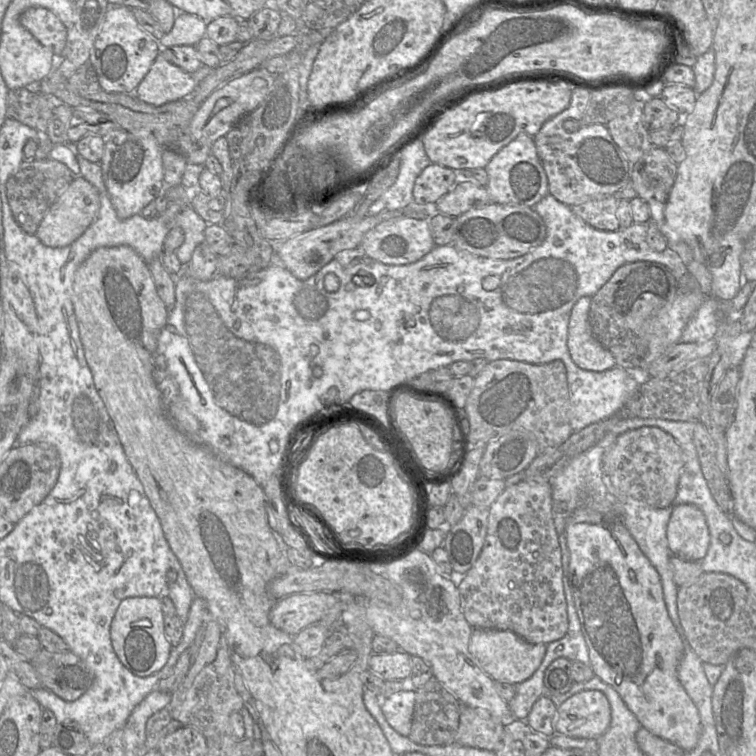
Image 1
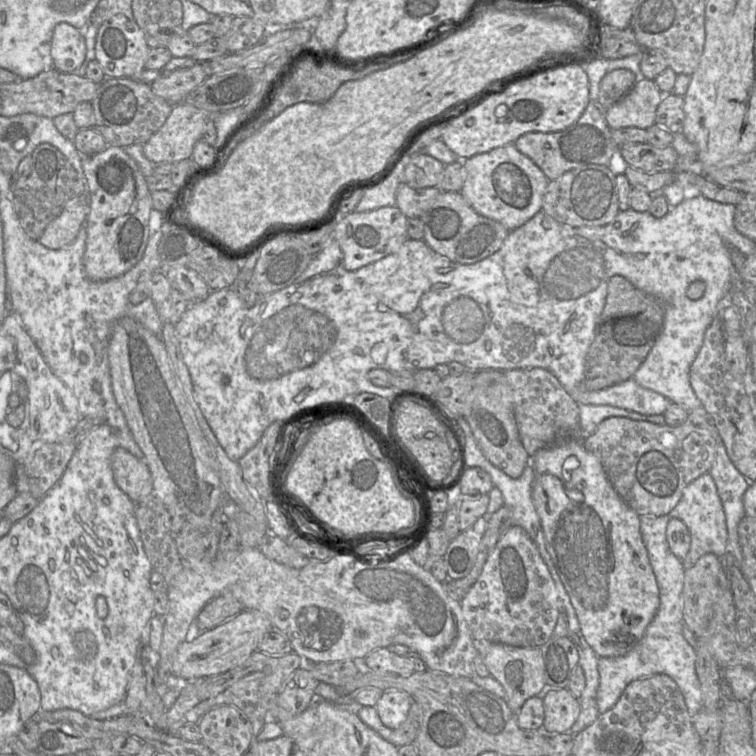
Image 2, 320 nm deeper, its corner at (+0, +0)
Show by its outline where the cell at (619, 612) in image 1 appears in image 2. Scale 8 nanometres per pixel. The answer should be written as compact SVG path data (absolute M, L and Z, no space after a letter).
M564 440L564 442L559 442L556 445L545 447L535 455L531 455L528 464L532 466L535 472L532 501L541 520L546 548L575 610L586 642L598 657L616 657L626 654L642 639L646 628L653 620L659 607L659 590L642 540L640 516L620 497L611 484L598 457L586 450L581 441Z

